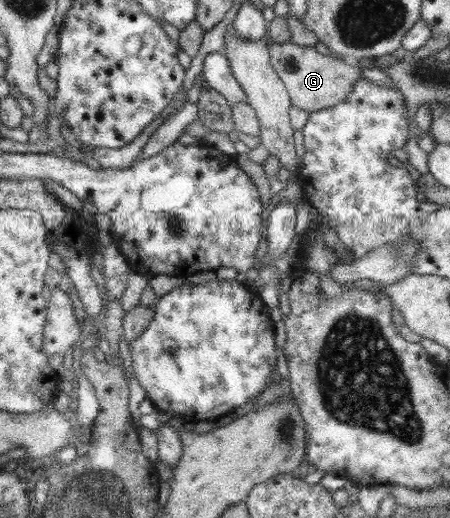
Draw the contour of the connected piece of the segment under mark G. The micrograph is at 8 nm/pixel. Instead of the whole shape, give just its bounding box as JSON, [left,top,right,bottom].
[267,42,362,114]

